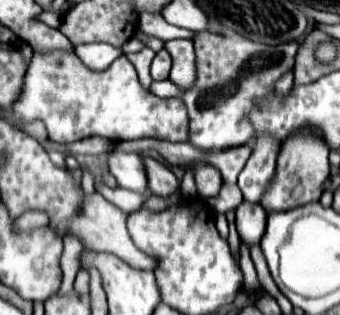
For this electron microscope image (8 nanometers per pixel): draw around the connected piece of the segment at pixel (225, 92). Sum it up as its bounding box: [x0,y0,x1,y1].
[151,31,299,151]

